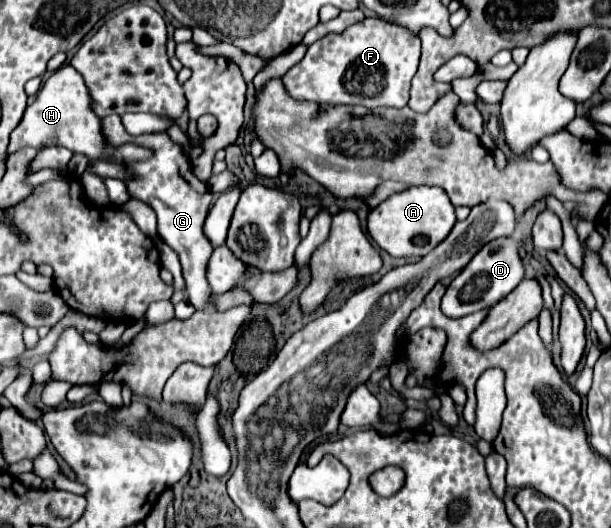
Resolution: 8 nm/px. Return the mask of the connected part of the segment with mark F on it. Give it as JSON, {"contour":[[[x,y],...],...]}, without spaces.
{"contour":[[[378,16],[364,18],[348,26],[342,34],[326,34],[314,42],[306,56],[294,64],[282,82],[286,92],[300,102],[334,104],[334,106],[366,106],[366,108],[402,108],[408,104],[410,88],[392,88],[388,82],[410,82],[418,70],[420,38],[410,30],[390,24]]]}

